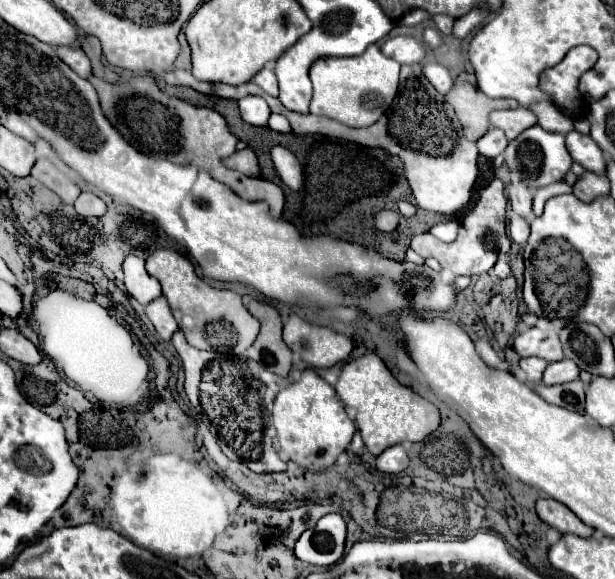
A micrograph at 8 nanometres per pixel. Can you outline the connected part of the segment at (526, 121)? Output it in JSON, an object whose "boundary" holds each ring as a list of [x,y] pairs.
{"boundary":[[[524,107],[508,109],[508,111],[492,111],[490,113],[490,125],[502,129],[506,133],[508,141],[512,141],[524,129],[536,125],[536,117],[532,113],[528,113],[528,109],[524,109]]]}

